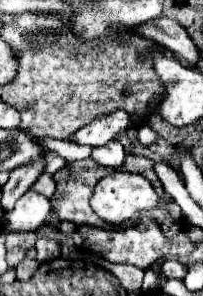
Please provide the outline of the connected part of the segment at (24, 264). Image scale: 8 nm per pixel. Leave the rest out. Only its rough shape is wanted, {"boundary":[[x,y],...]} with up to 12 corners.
{"boundary":[[22,260],[16,266],[16,280],[30,280],[38,260]]}

